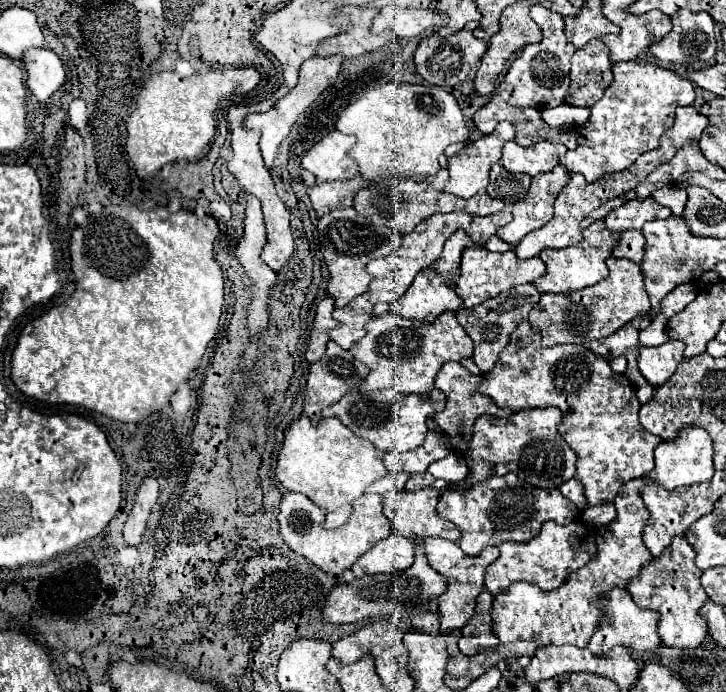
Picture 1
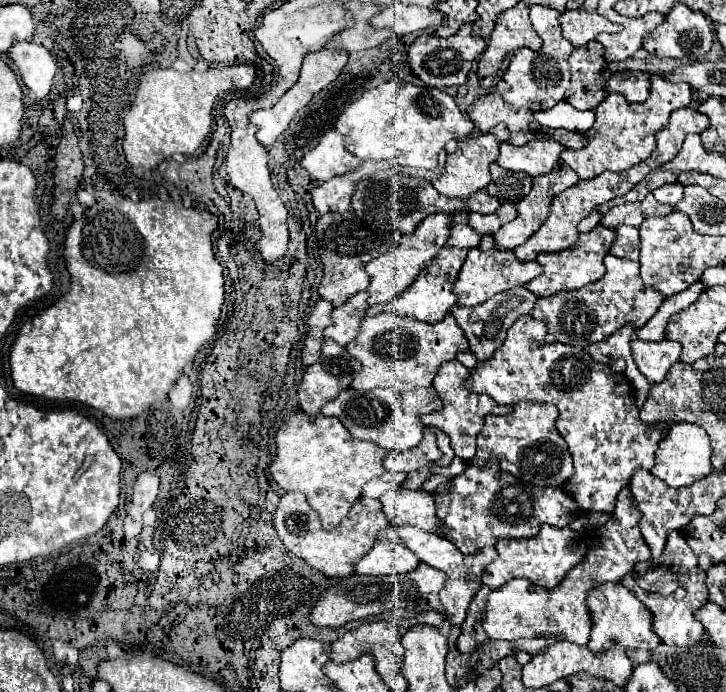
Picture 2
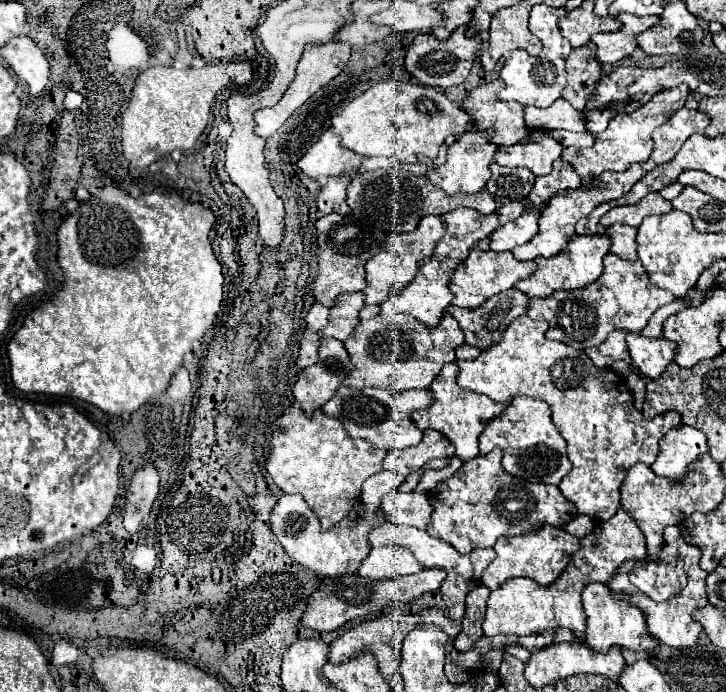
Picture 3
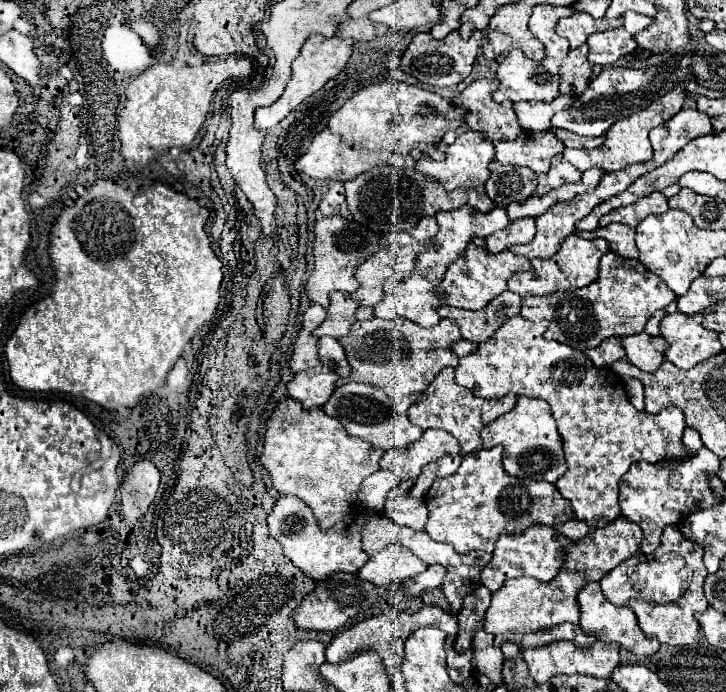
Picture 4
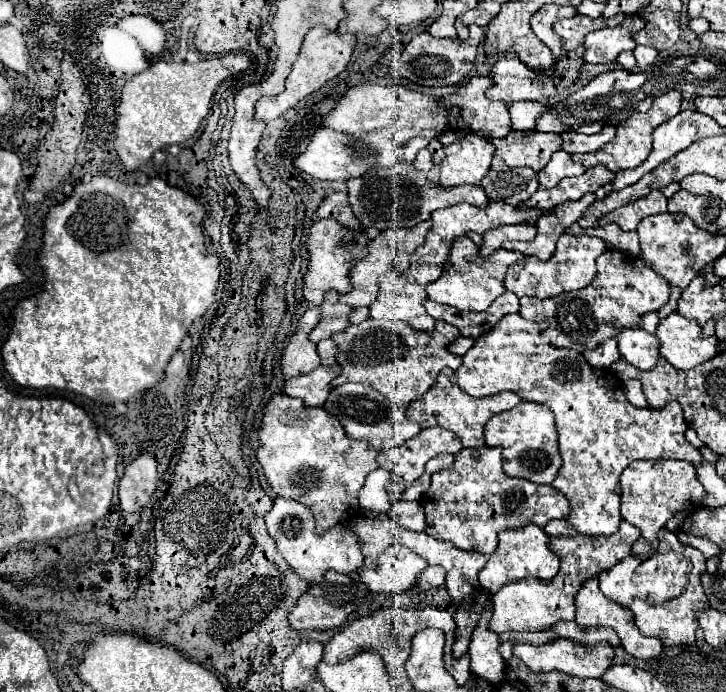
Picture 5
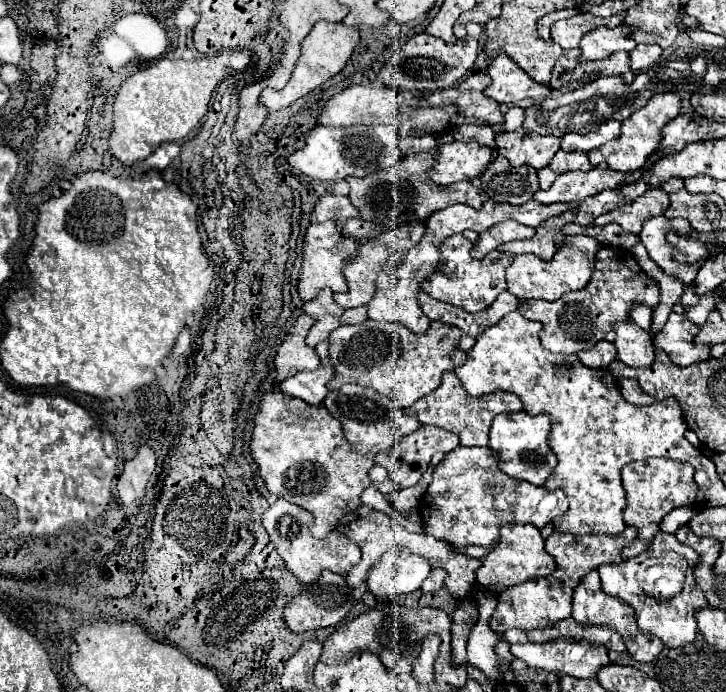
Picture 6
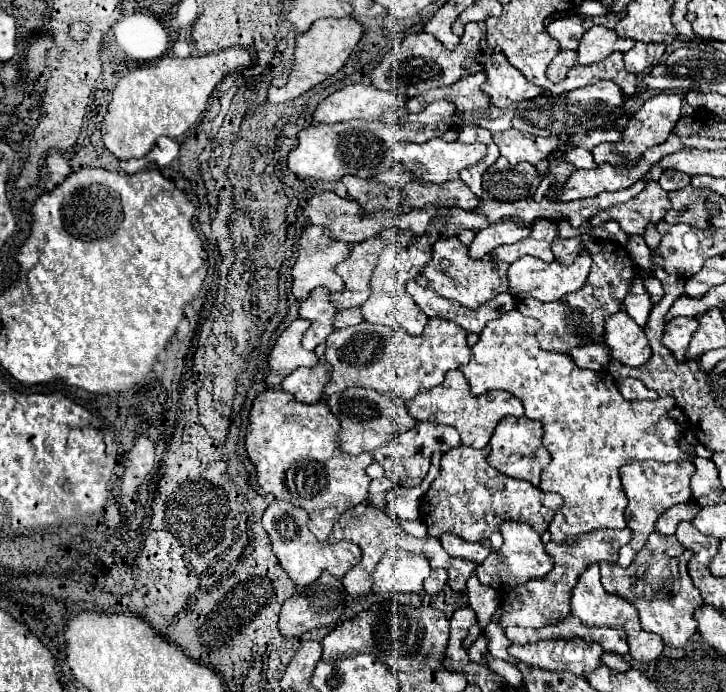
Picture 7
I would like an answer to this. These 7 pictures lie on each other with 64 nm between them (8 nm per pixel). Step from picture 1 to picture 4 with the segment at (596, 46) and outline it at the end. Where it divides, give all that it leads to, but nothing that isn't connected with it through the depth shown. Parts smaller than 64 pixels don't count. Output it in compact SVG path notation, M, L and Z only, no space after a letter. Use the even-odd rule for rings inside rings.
M582 46L582 48L570 50L560 70L562 70L560 94L566 94L576 100L588 88L590 78L592 78L592 64L588 62L588 48Z

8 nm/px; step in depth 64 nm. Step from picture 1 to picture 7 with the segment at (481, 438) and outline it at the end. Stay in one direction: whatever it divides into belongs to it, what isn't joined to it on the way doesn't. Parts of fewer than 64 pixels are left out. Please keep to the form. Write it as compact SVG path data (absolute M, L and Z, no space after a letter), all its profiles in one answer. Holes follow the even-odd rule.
M504 416L498 426L494 428L494 434L490 438L490 464L498 468L502 474L518 480L526 480L534 486L540 484L540 474L542 470L550 464L552 456L542 444L544 436L544 424L540 420L530 420L526 416L516 418L516 416Z

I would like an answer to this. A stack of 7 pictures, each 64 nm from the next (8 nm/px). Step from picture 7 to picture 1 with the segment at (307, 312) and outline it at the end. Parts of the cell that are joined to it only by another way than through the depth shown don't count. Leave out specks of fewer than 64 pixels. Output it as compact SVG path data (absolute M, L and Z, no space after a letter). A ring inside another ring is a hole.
M364 292L360 298L354 298L348 306L336 308L334 318L340 322L340 328L332 332L332 340L344 350L350 350L360 338L366 336L366 324L374 318L370 294Z

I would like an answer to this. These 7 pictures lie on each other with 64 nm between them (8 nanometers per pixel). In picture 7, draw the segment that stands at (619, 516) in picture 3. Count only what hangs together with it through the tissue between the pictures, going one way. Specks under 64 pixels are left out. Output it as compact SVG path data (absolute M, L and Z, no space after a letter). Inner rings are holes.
M624 528L624 530L596 530L596 532L588 532L584 536L578 536L578 538L570 538L564 544L550 540L546 544L546 552L554 558L552 572L544 578L528 580L526 584L512 588L500 604L502 614L498 618L498 624L502 628L508 628L508 626L542 628L542 626L550 626L550 624L564 620L570 614L570 596L572 596L572 588L576 586L580 574L588 566L604 562L604 560L618 562L618 550L624 544L628 544L630 540L632 540L632 532L628 528Z

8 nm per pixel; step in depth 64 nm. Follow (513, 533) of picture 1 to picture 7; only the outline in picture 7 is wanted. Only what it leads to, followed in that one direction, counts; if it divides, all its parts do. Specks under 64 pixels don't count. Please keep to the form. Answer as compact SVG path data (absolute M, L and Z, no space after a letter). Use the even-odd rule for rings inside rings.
M458 446L458 448L452 448L448 454L442 456L440 460L440 474L438 478L432 482L430 490L426 492L426 496L422 498L422 506L420 506L420 520L426 524L428 528L428 534L430 536L442 536L444 532L446 534L454 534L466 542L480 542L484 544L490 534L498 532L500 524L506 522L506 520L514 520L514 522L526 522L530 524L538 534L542 534L552 516L556 514L556 510L562 508L564 500L560 494L554 494L556 496L556 508L554 506L546 506L546 492L542 492L540 488L524 482L524 480L516 480L516 478L510 478L510 476L504 476L502 472L498 472L490 462L488 462L488 450L482 448L482 450L476 450L476 448L468 448L468 446Z

